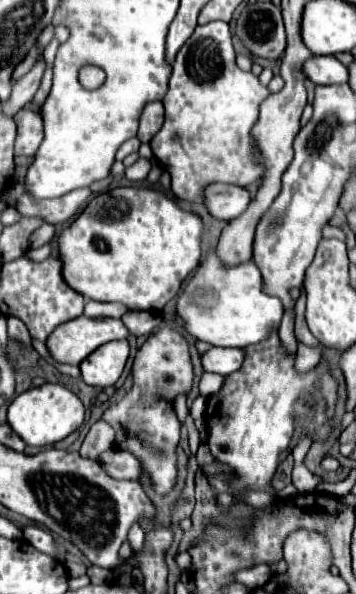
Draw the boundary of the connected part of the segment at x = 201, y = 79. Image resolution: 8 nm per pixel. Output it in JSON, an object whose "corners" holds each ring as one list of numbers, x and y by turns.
{"corners":[[208,22,204,26,196,26,194,34,174,60,168,92,162,100,166,120,160,132,154,136,154,144,150,142,154,158,172,176,172,192,190,204,204,204,204,190,210,184,224,182,246,188,264,176,264,164,258,160,258,148,252,140,252,126,256,124,260,104,270,96,270,90,260,84,254,72,244,72,236,66,230,36,232,32,226,22]]}

